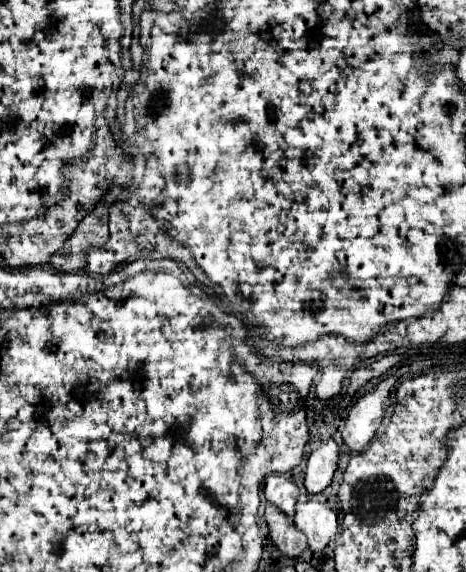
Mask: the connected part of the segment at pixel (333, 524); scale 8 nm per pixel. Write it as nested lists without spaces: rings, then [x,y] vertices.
[[[299,502],[295,510],[295,526],[305,532],[313,552],[323,550],[337,536],[337,514],[325,502]]]

